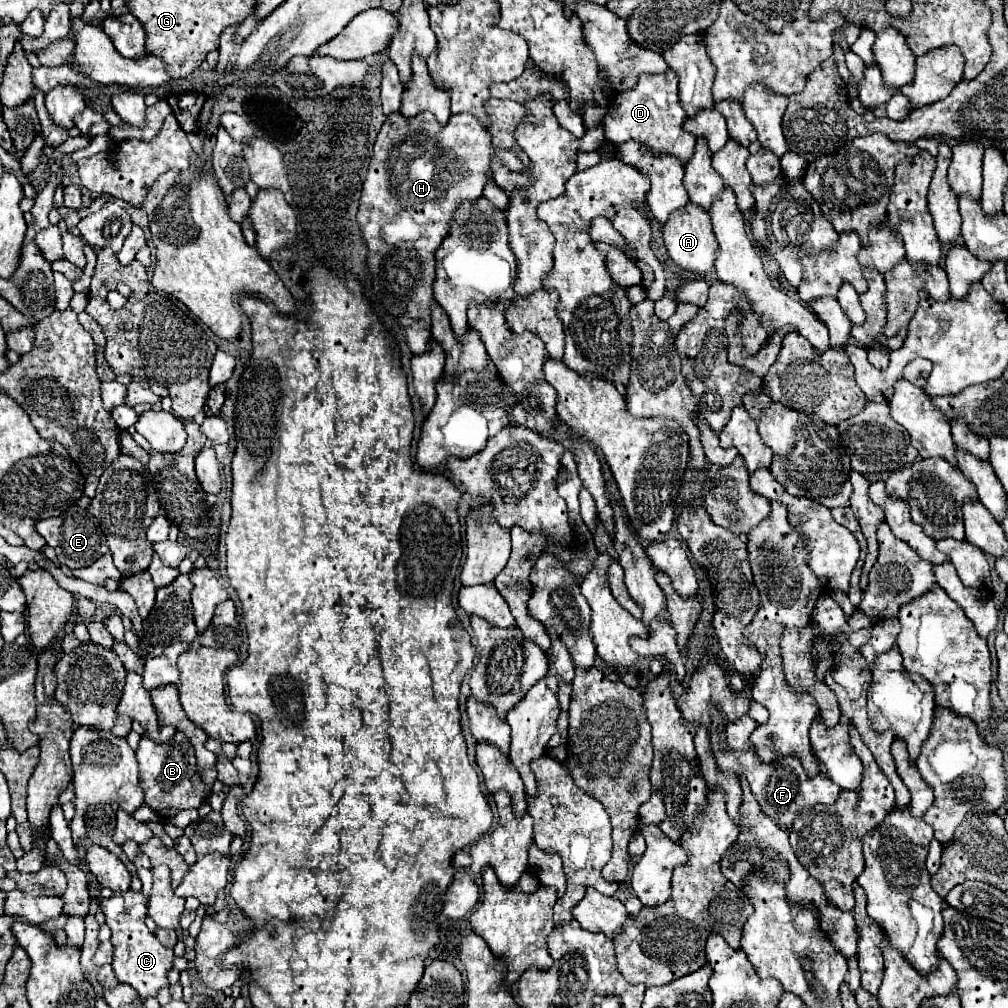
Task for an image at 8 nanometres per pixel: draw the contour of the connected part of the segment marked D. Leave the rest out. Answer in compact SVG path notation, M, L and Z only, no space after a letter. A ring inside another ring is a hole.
M670 68L664 74L642 74L632 90L618 94L604 116L604 132L610 142L620 144L636 140L646 144L654 154L672 154L678 160L688 162L694 154L696 138L682 128L684 118L686 114L678 98L676 72Z

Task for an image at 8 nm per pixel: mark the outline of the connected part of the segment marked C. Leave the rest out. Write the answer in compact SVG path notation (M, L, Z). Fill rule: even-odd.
M128 890L124 894L114 894L110 898L102 900L102 910L106 914L106 924L112 930L112 944L114 944L114 974L118 982L130 984L138 990L140 998L146 1000L150 996L156 996L160 988L168 986L166 972L172 968L174 952L170 948L164 948L158 938L146 928L146 902L142 892Z

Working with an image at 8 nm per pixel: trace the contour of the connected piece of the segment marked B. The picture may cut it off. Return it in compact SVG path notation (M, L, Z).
M176 732L172 740L164 744L158 744L148 734L144 734L138 744L136 758L140 764L140 786L146 796L144 802L160 818L172 818L180 810L198 808L206 800L208 788L204 786L202 776L196 770L196 758L194 758L192 744L188 742L188 738L182 732Z

